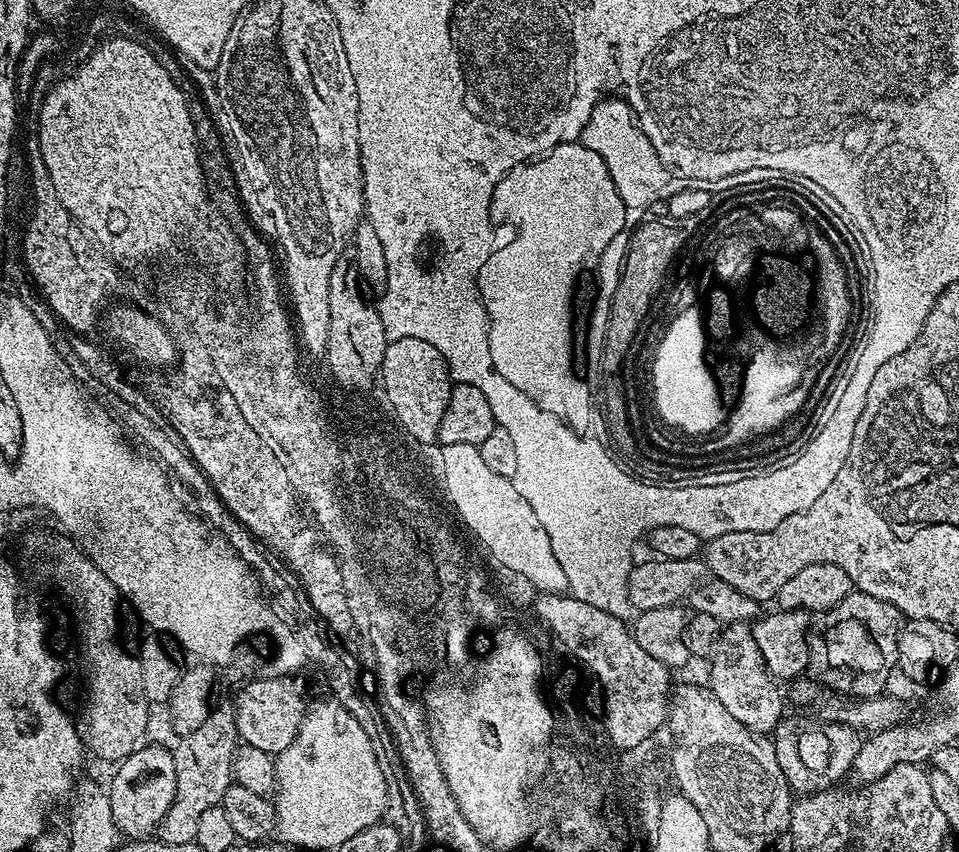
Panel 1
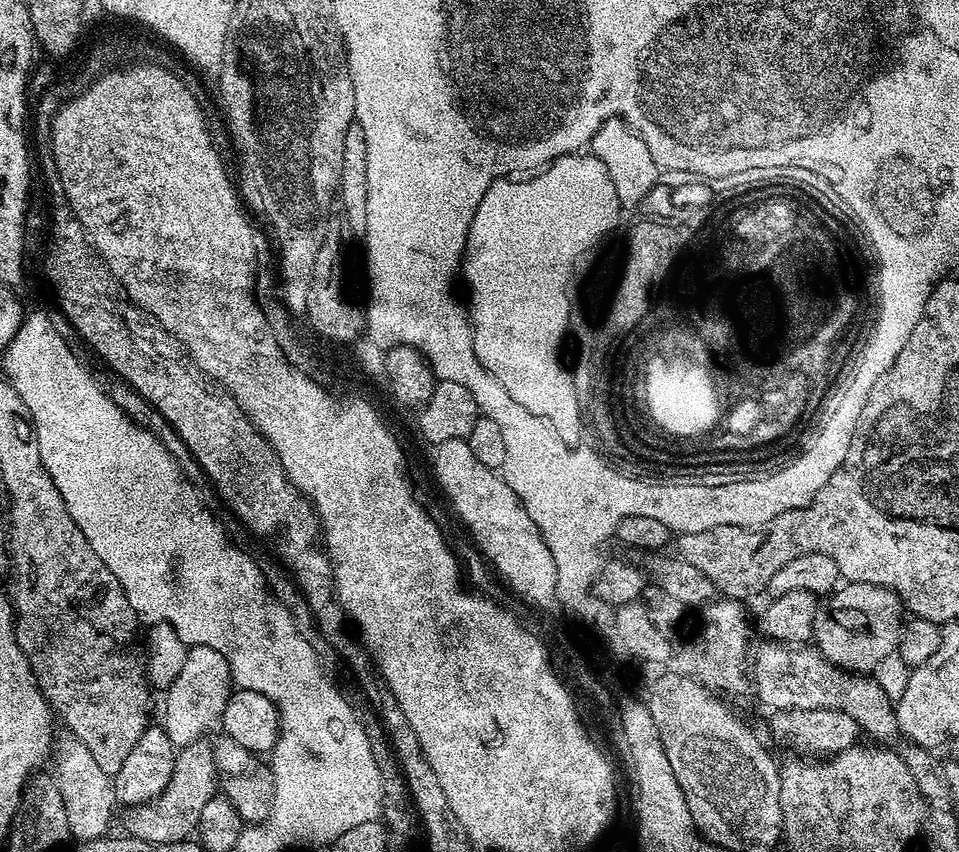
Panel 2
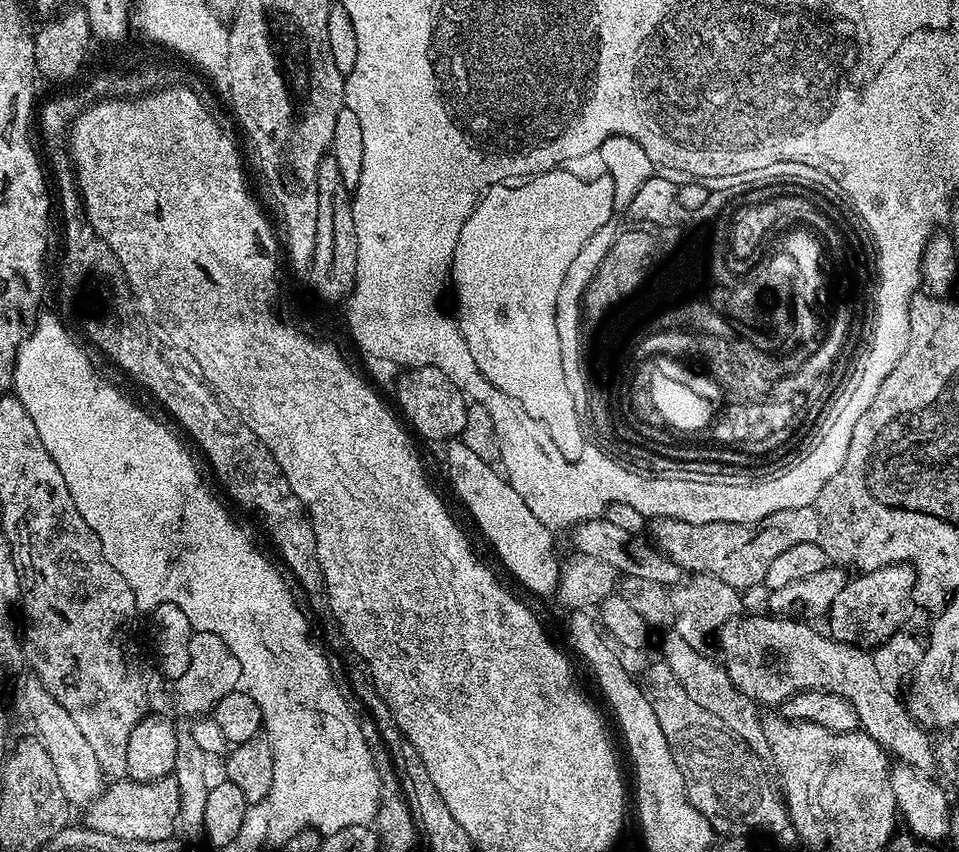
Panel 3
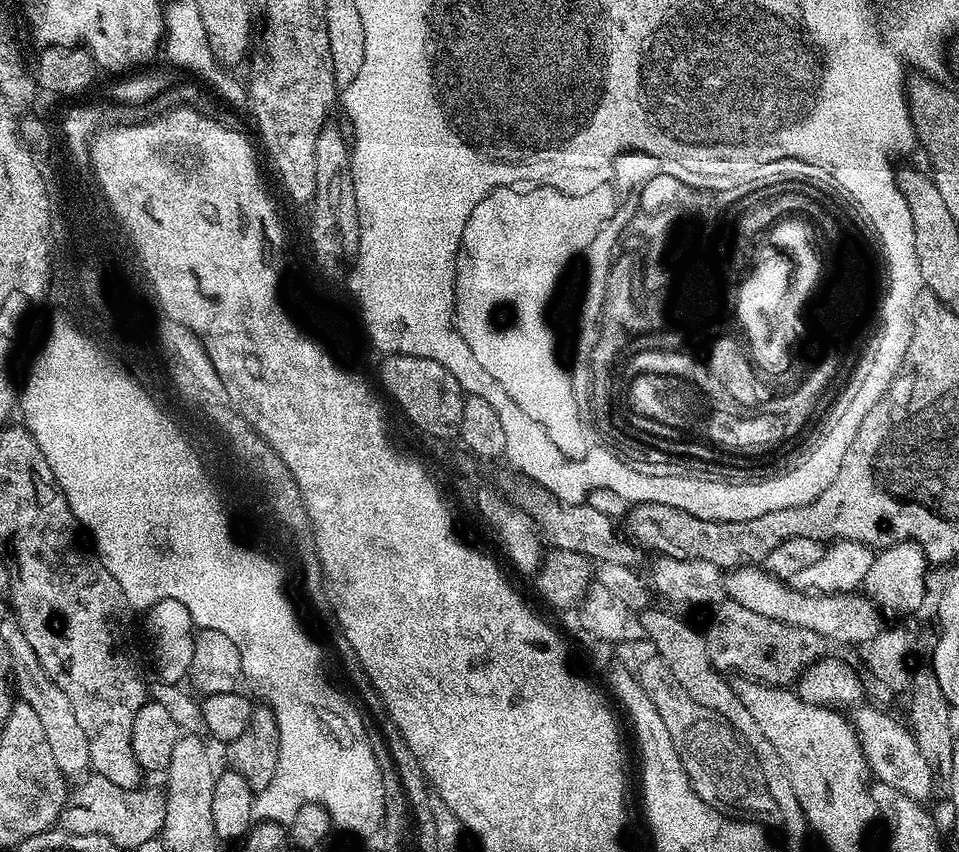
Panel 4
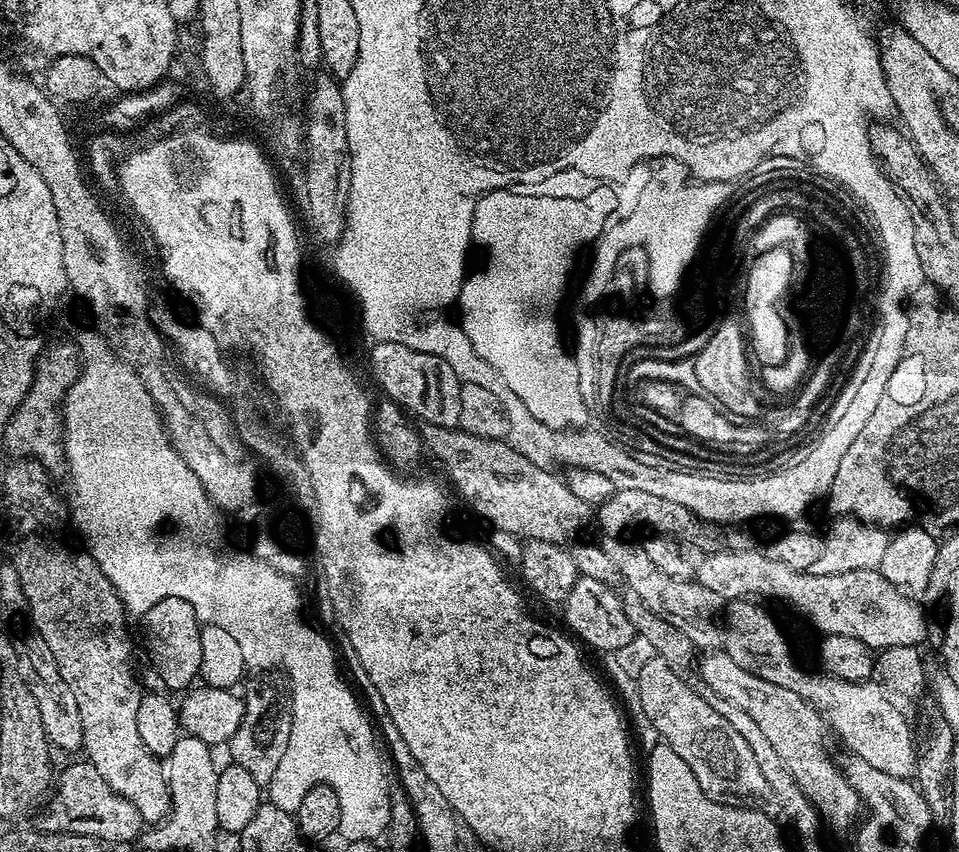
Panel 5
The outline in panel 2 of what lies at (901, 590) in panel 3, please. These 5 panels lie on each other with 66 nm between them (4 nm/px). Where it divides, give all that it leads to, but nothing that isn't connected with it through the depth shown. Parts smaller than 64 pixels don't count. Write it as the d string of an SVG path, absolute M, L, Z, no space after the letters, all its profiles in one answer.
M848 582L837 587L836 591L827 597L827 600L828 605L825 608L823 605L814 618L811 639L815 647L824 653L824 657L831 664L838 664L849 670L876 670L887 656L893 655L899 649L902 625L906 620L906 609L897 592L877 584Z

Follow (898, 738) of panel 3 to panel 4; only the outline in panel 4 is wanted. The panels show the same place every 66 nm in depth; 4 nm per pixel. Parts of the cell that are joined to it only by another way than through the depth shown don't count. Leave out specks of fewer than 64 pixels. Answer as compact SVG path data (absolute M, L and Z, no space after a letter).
M730 599L717 603L714 610L716 625L709 632L705 631L703 637L708 646L709 662L723 674L740 672L736 674L762 684L792 686L830 648L829 641L814 634L814 630L771 620L754 610L746 610L746 606Z

